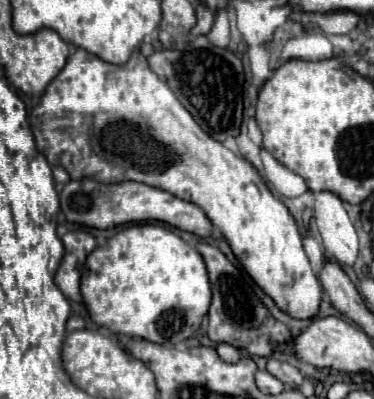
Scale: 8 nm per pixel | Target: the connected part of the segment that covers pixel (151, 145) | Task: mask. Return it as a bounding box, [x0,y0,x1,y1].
[30,49,324,319]

